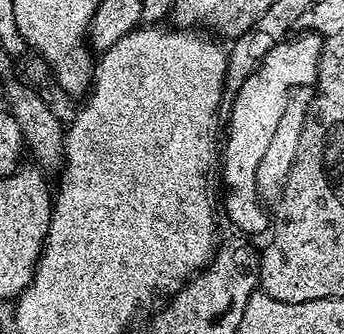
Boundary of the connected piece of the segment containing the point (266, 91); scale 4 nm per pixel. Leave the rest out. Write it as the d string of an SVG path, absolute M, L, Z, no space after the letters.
M313 31L287 38L265 53L264 59L244 81L240 91L230 102L228 135L220 151L222 177L228 189L224 207L231 223L238 229L244 225L243 213L248 220L269 220L269 212L262 209L258 199L258 169L269 151L288 107L289 93L294 87L313 86L317 82L319 57L323 37Z

